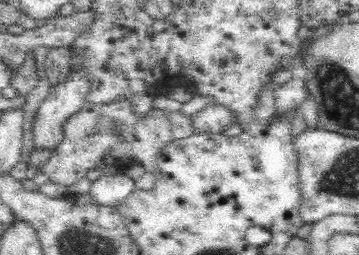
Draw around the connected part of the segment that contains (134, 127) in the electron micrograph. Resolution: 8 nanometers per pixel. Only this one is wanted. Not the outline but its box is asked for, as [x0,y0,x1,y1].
[39,98,172,187]

